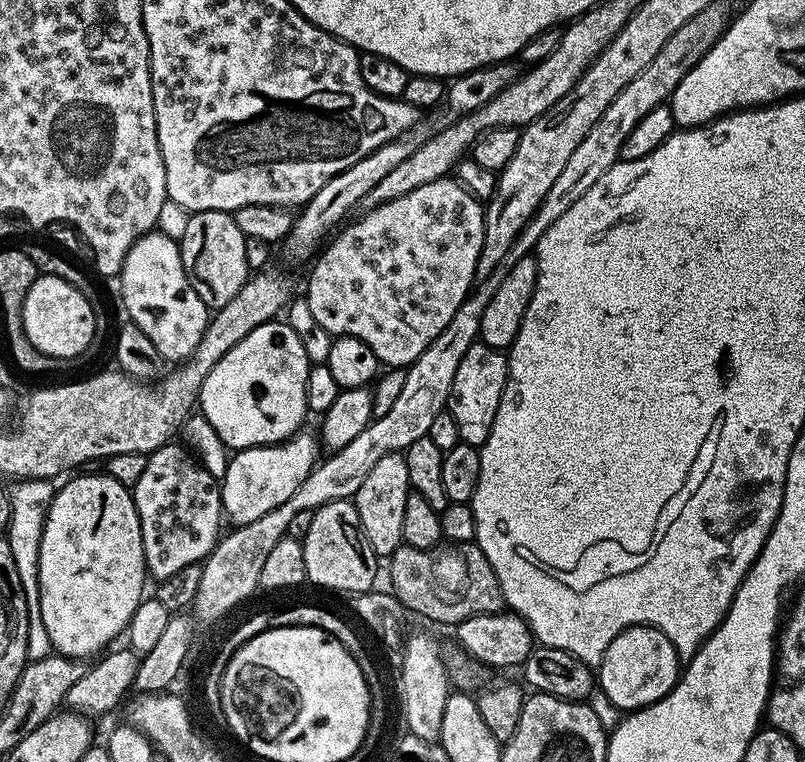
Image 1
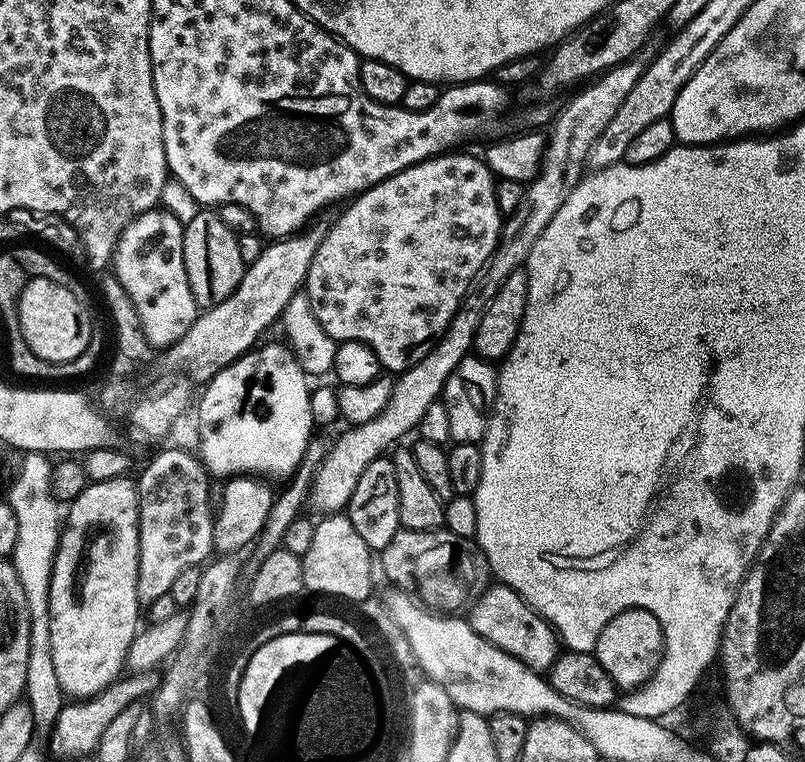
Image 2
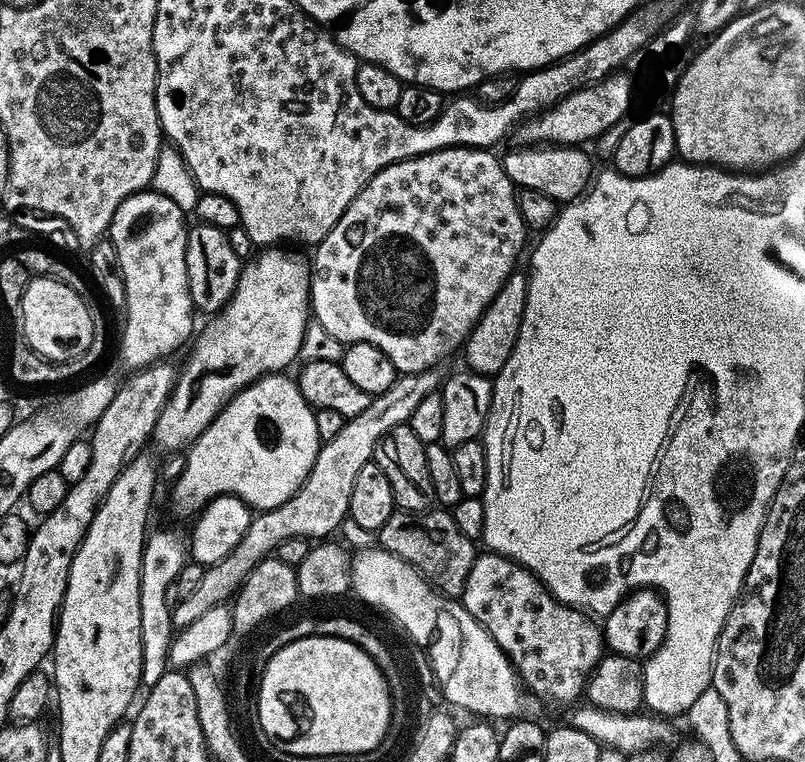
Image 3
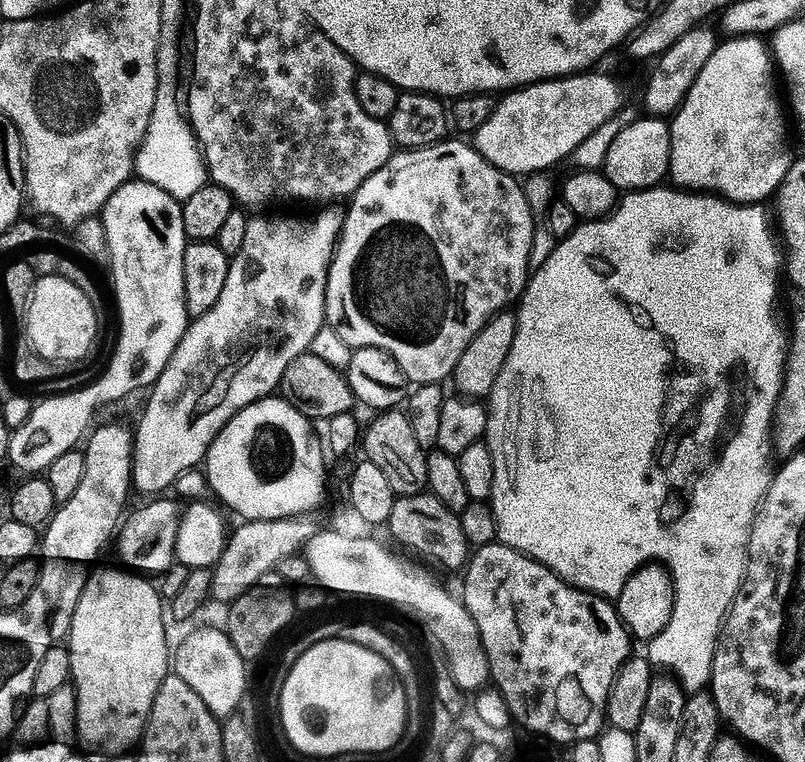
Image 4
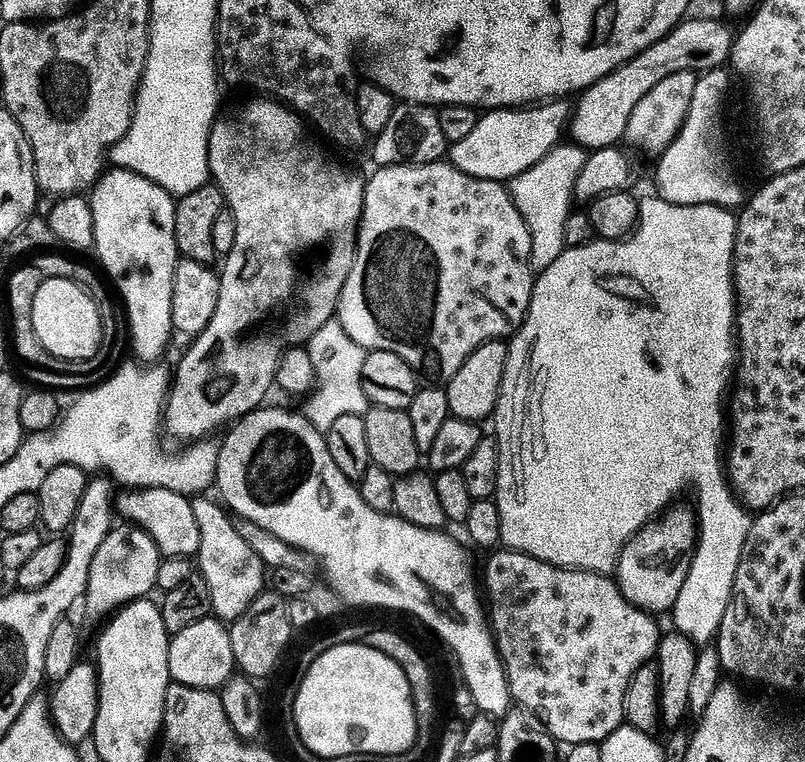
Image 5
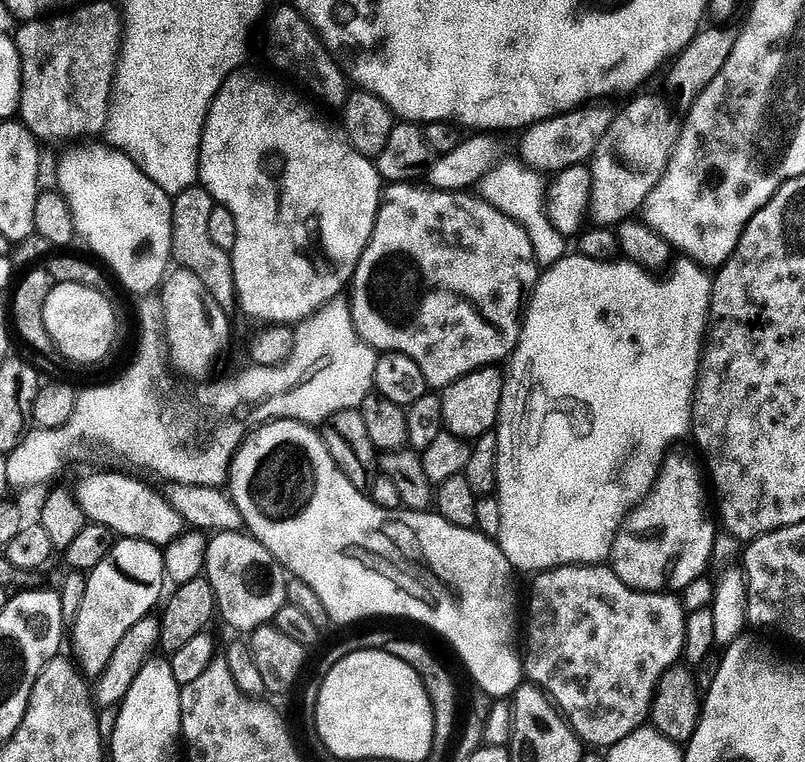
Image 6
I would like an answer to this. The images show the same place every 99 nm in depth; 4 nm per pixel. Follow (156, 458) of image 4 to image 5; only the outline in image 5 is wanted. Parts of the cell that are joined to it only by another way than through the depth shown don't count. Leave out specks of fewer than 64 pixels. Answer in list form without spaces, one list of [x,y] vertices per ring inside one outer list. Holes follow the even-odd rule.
[[[256,98],[256,101],[241,114],[237,120],[217,119],[212,125],[210,134],[210,170],[211,179],[217,188],[222,190],[226,208],[232,212],[237,223],[237,237],[234,248],[223,261],[224,272],[219,273],[220,293],[218,294],[218,310],[214,310],[214,318],[210,318],[210,326],[202,330],[200,336],[191,341],[188,353],[180,360],[180,365],[174,371],[174,379],[171,381],[171,389],[168,393],[167,403],[164,405],[162,428],[165,433],[169,432],[176,440],[188,440],[187,442],[204,442],[209,439],[211,432],[219,428],[227,429],[235,425],[237,421],[243,420],[265,403],[268,391],[273,390],[276,383],[276,371],[278,370],[281,353],[293,346],[303,345],[311,340],[312,335],[322,326],[326,326],[337,315],[340,295],[346,286],[346,278],[350,278],[350,270],[356,261],[356,243],[360,237],[360,219],[364,213],[364,185],[365,177],[327,160],[310,141],[304,137],[305,121],[297,113],[283,103],[272,98]],[[256,272],[256,280],[272,292],[272,300],[248,300],[247,280]]]

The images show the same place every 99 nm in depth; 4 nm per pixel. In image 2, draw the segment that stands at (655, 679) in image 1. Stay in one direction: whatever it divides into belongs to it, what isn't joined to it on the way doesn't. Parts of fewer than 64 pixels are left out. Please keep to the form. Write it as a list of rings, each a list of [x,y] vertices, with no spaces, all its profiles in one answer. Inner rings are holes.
[[[635,608],[626,614],[618,614],[618,618],[602,630],[594,654],[598,662],[602,662],[602,670],[614,678],[617,689],[640,688],[643,684],[645,687],[651,685],[664,657],[664,631],[654,614]]]

